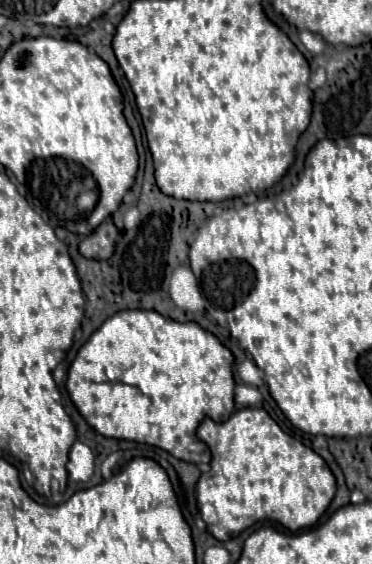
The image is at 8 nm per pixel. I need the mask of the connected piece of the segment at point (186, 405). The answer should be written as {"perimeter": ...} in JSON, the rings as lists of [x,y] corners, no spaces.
{"perimeter":[[[119,311],[117,315],[109,317],[93,335],[91,339],[77,351],[75,361],[69,367],[69,377],[67,377],[67,393],[71,397],[71,401],[75,403],[75,407],[79,409],[79,413],[83,415],[83,419],[103,437],[109,439],[125,439],[125,441],[137,441],[137,443],[145,443],[145,445],[153,445],[153,447],[161,447],[167,453],[171,453],[173,457],[187,461],[187,463],[209,463],[211,455],[209,455],[209,447],[205,447],[205,443],[201,443],[199,439],[195,439],[195,431],[199,427],[199,423],[209,417],[209,419],[227,419],[233,413],[233,389],[235,389],[235,381],[233,381],[233,369],[231,369],[231,361],[233,355],[227,347],[223,347],[219,343],[219,339],[215,335],[211,335],[209,331],[203,331],[197,323],[177,323],[173,319],[165,319],[155,311]]]}

